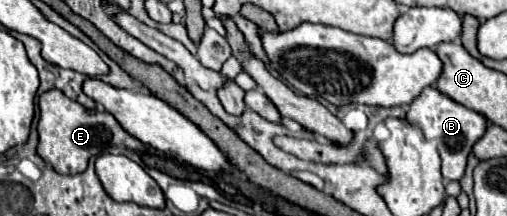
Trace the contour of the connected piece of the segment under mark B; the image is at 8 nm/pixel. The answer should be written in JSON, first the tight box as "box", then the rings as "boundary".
{"box":[407,87,489,181],"boundary":[[[425,87],[423,89],[423,93],[409,105],[407,121],[419,125],[423,135],[435,143],[435,147],[441,155],[441,161],[443,161],[443,165],[441,165],[443,177],[455,179],[455,181],[459,181],[465,175],[467,157],[471,155],[473,145],[483,137],[483,133],[489,127],[489,121],[485,115],[459,105],[457,101],[443,95],[437,87]]]}

